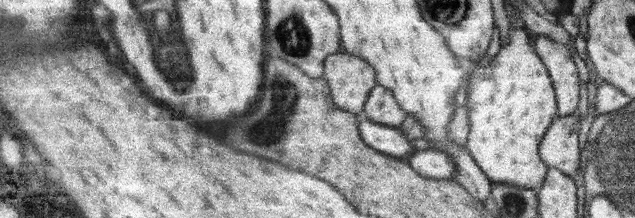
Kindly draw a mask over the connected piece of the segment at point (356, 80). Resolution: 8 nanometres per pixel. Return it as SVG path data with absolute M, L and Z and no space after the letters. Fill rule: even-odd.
M345 51L327 56L325 77L335 104L349 113L360 114L366 108L371 90L378 85L378 71L369 61Z

